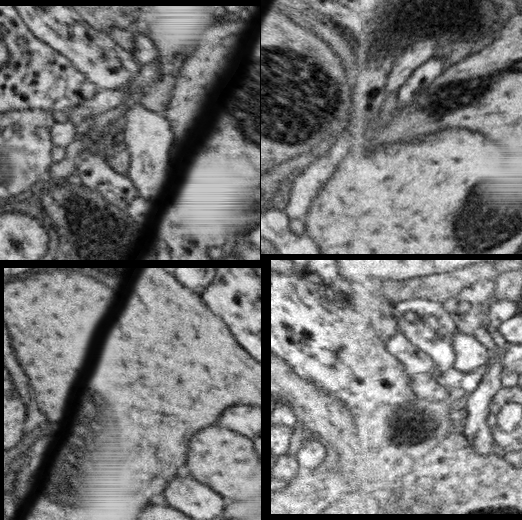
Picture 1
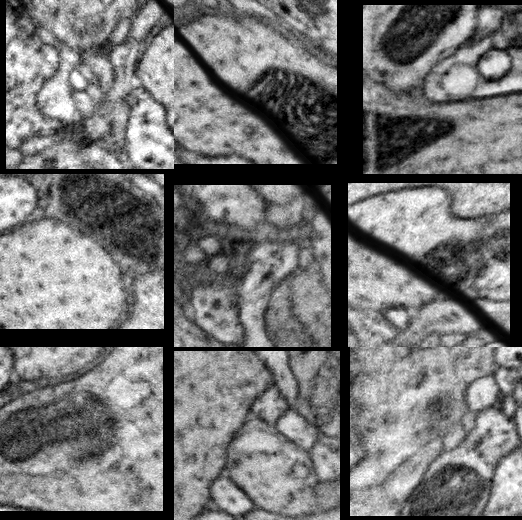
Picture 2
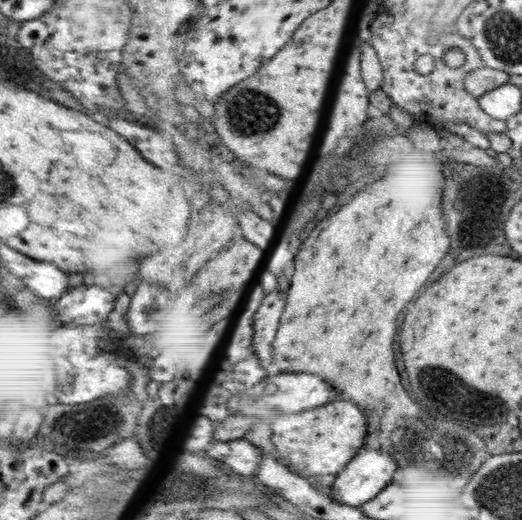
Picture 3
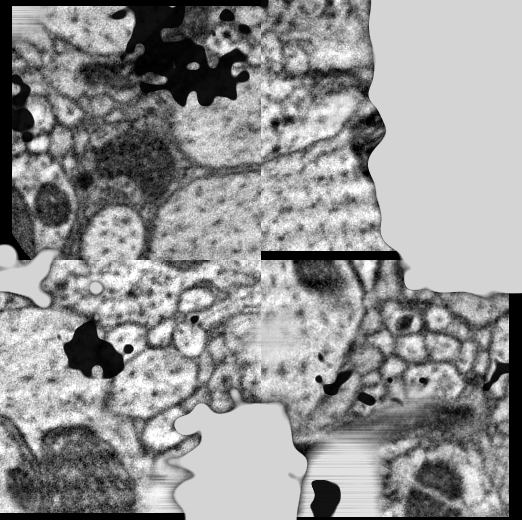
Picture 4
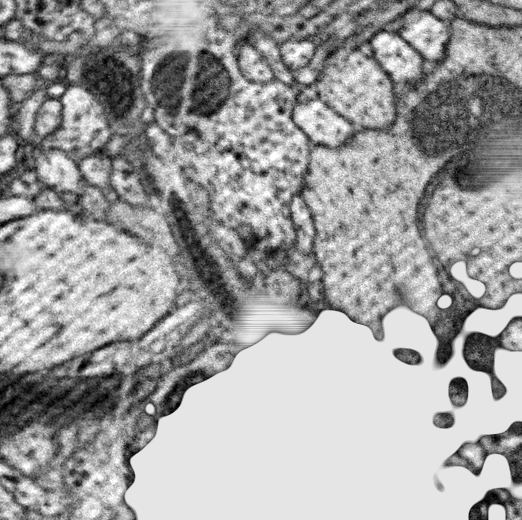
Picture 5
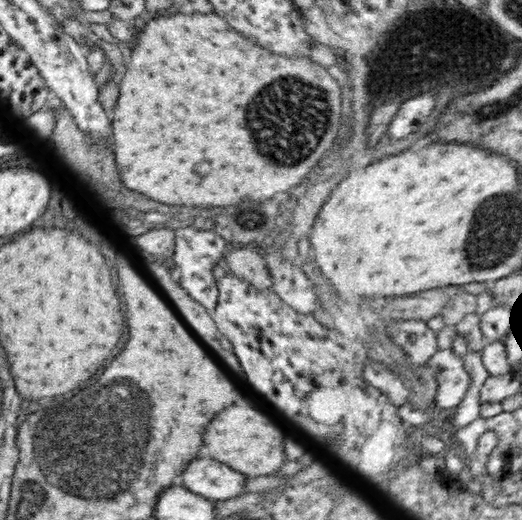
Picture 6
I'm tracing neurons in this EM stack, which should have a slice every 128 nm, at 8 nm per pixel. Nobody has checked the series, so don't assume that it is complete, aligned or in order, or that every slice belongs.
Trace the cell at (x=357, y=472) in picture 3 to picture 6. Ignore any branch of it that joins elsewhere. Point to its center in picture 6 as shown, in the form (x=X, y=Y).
(x=207, y=478)

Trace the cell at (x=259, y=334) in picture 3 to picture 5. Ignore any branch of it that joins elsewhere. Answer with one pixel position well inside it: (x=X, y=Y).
(x=305, y=229)

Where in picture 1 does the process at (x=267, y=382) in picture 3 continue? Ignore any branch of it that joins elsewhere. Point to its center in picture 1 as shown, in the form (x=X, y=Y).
(x=248, y=420)

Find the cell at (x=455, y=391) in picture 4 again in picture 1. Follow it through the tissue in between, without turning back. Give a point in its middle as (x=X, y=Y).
(x=472, y=355)

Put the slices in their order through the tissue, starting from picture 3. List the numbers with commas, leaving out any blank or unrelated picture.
3, 5, 4, 6, 1, 2

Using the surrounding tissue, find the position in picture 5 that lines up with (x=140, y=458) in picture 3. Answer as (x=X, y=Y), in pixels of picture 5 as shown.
(x=158, y=49)

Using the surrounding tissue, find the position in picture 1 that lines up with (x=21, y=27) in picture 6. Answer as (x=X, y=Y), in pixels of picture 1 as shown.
(x=47, y=20)

